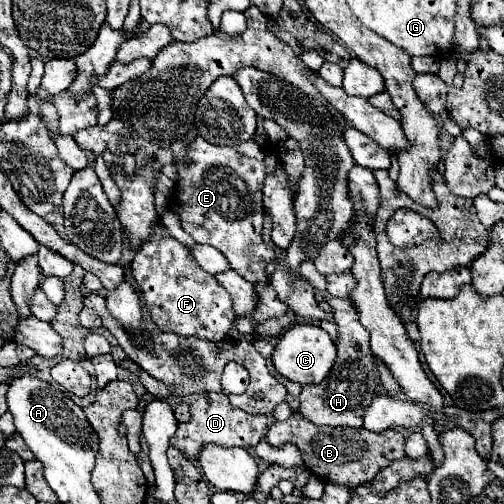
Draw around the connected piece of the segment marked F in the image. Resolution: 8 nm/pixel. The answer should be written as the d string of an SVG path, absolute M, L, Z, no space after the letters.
M160 227L153 228L151 238L135 254L131 268L135 280L139 282L139 290L143 292L141 300L161 332L219 342L231 330L235 322L231 294L227 294L213 274L205 272L195 262L187 246L177 242L173 236L161 235Z

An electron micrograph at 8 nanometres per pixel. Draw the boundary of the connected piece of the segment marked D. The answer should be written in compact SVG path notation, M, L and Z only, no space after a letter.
M203 392L193 404L191 404L191 420L181 422L177 426L175 436L171 438L171 446L179 448L183 456L189 458L191 464L199 462L199 452L207 444L217 444L217 446L241 446L241 448L253 448L257 442L265 438L269 426L267 416L253 416L245 414L239 408L233 408L227 400L225 394L217 392Z

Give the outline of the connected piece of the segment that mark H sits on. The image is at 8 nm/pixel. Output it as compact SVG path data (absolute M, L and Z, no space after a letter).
M305 260L299 268L299 276L305 278L333 308L335 322L339 328L339 342L337 342L337 362L331 368L329 376L321 384L303 386L301 390L301 402L299 402L299 414L311 420L315 426L351 426L361 428L363 426L363 410L369 406L371 398L377 392L377 370L373 364L373 354L369 348L369 336L363 324L359 324L359 314L355 312L349 298L333 298L327 292L325 276L319 274L313 266L313 262Z

